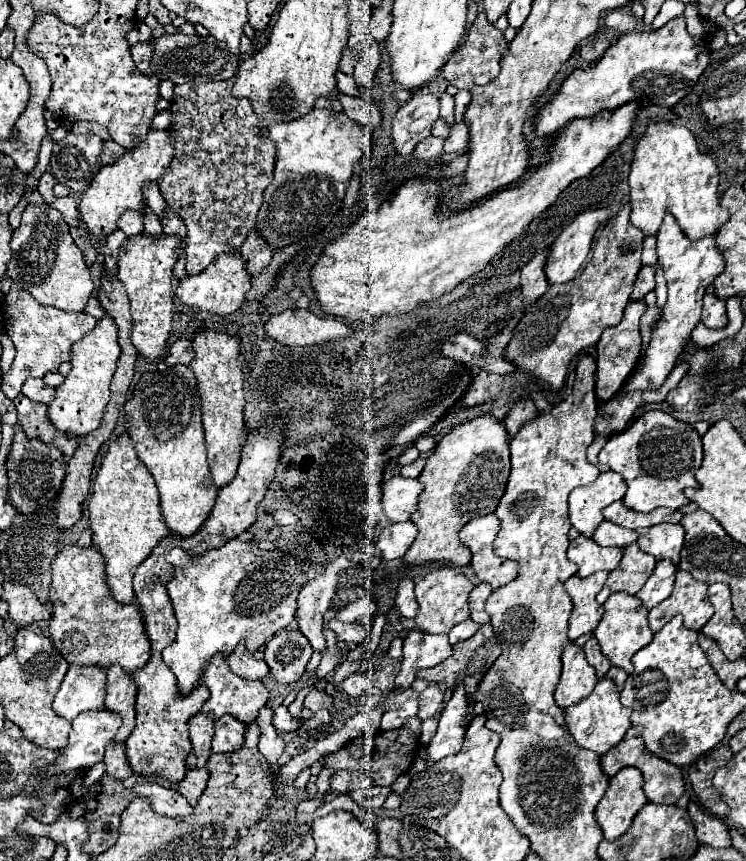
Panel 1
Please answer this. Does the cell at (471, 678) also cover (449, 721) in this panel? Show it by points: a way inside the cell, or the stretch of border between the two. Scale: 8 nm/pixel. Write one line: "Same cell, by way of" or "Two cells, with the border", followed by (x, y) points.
Two cells, with the border (452, 688), (455, 678), (460, 676), (465, 685), (469, 703), (466, 725)

